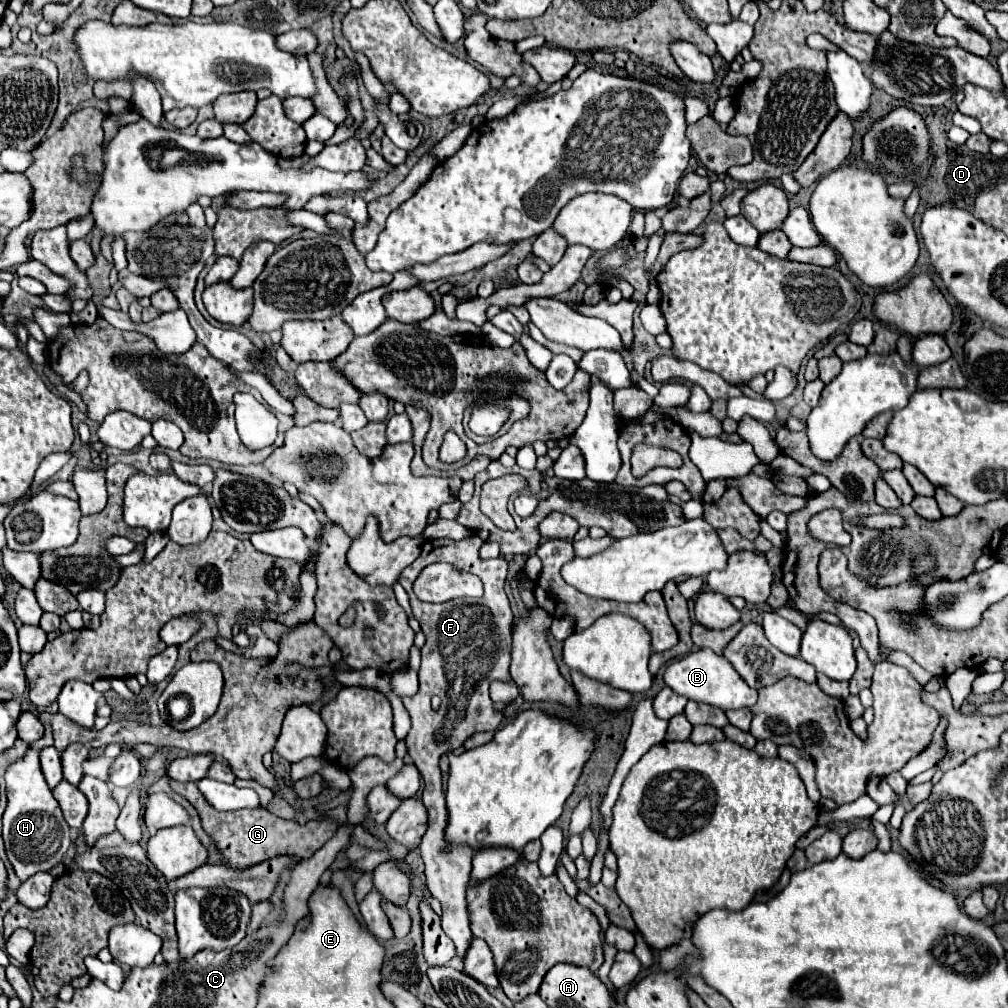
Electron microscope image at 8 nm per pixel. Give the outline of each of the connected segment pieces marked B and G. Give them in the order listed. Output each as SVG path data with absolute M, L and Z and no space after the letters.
M699 649L693 651L673 663L667 665L665 669L665 683L677 693L683 695L691 701L697 703L707 703L713 707L719 707L723 711L727 709L741 709L741 707L751 707L757 701L757 691L751 689L731 667L731 663L723 657L717 655L711 649Z
M169 781L171 789L175 793L179 793L181 797L185 797L199 813L201 825L203 829L213 835L222 823L226 823L233 829L233 837L229 843L221 845L217 843L217 849L223 857L223 863L227 867L233 869L247 869L253 867L265 859L273 859L277 855L285 855L285 853L297 853L297 857L311 857L317 849L321 849L321 845L325 843L325 839L331 839L329 835L335 831L333 823L325 823L325 821L315 821L315 823L307 823L307 825L297 825L295 821L283 821L279 817L273 817L269 811L265 809L239 809L236 811L220 812L215 811L205 797L201 797L201 791L197 789L195 783L177 783L177 781Z

